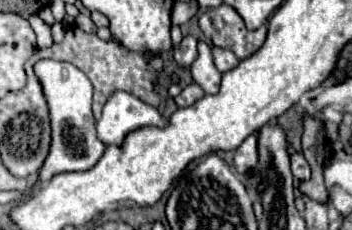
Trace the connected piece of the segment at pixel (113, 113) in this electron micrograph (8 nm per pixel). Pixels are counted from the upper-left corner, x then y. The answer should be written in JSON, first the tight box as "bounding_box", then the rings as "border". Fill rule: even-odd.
{"bounding_box":[97,91,165,145],"border":[[[117,91],[117,95],[113,95],[103,107],[103,115],[97,121],[97,137],[105,145],[117,145],[129,131],[143,125],[163,127],[165,121],[155,107],[149,107],[131,93]]]}

